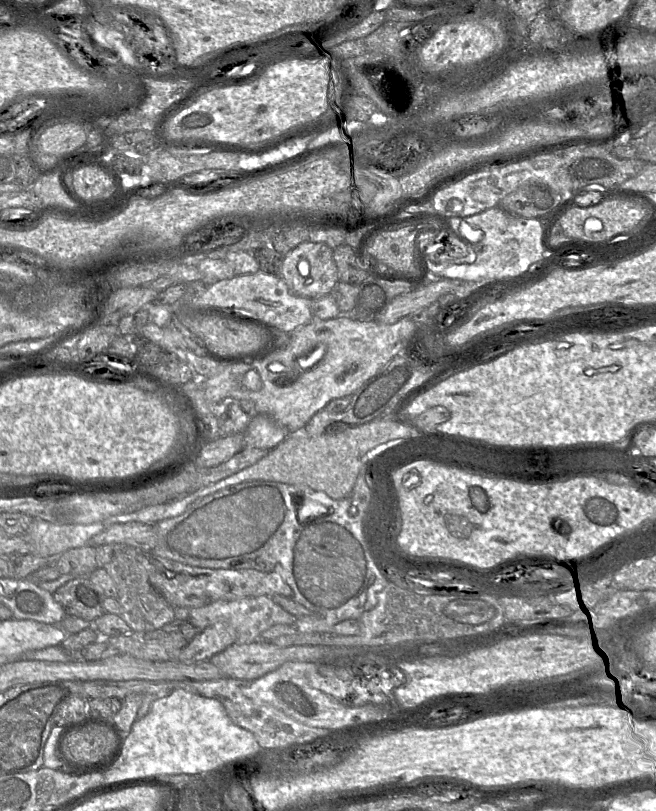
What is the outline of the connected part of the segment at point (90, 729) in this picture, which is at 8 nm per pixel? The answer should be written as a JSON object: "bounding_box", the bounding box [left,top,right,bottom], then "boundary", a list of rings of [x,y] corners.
{"bounding_box":[60,724,117,764],"boundary":[[[89,724],[66,734],[60,742],[60,751],[71,762],[91,764],[109,759],[117,745],[114,730],[101,724]]]}

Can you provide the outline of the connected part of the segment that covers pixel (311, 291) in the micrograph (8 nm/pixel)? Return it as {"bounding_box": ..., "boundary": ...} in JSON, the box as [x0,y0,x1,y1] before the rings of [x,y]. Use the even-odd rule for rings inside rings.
{"bounding_box":[280,243,339,299],"boundary":[[[323,243],[299,244],[283,257],[280,276],[296,296],[313,299],[330,294],[339,281],[333,249]]]}

